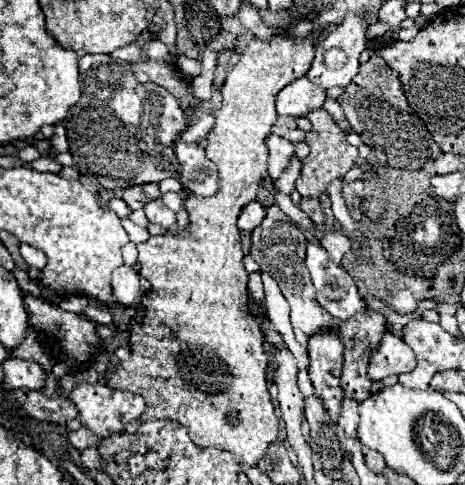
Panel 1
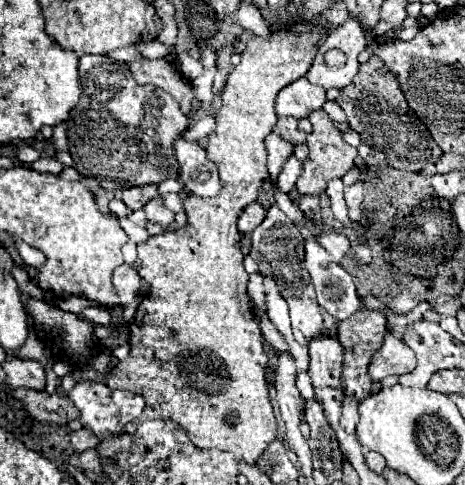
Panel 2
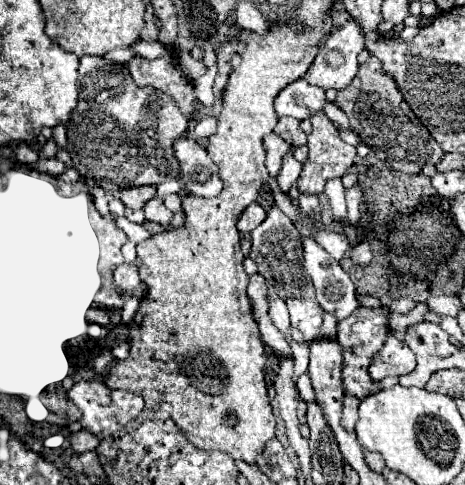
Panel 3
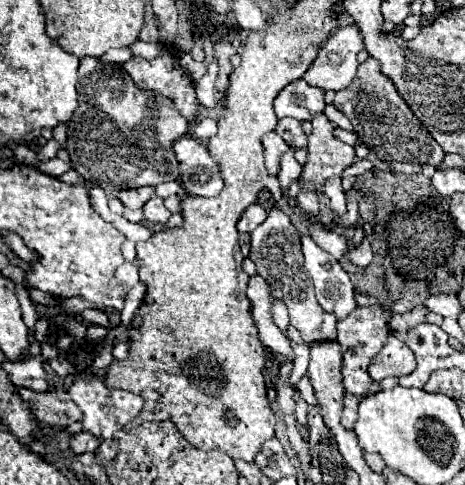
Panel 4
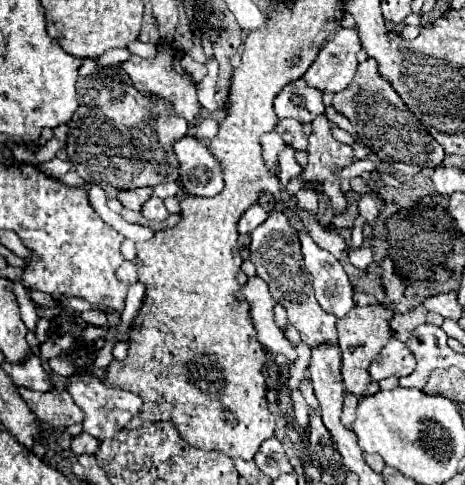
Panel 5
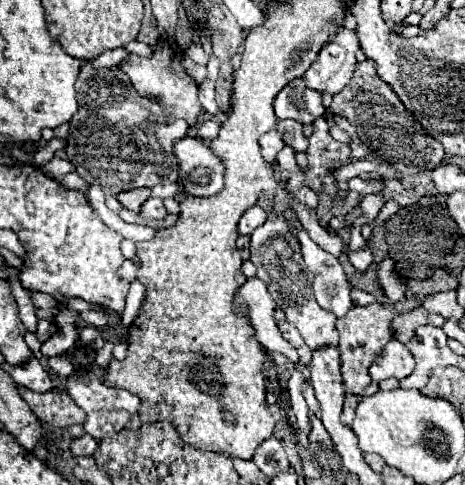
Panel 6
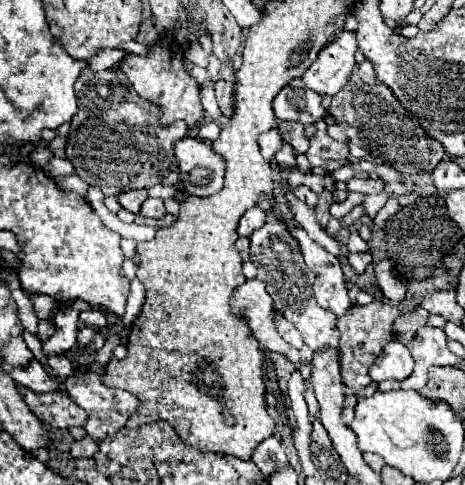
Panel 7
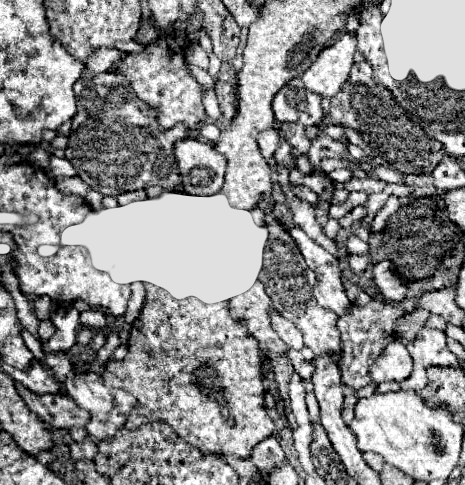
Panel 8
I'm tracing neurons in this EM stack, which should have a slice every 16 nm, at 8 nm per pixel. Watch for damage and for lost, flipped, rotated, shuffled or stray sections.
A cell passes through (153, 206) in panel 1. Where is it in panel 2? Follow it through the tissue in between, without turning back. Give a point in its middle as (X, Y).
(156, 212)

